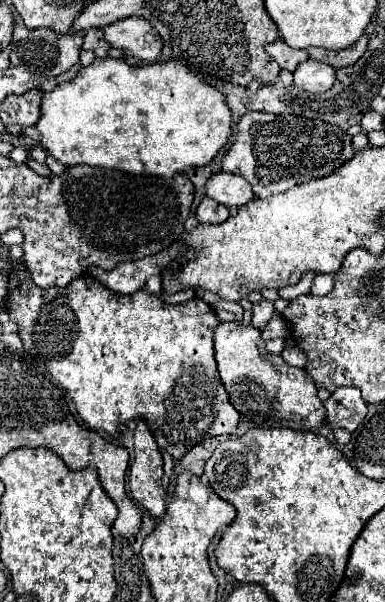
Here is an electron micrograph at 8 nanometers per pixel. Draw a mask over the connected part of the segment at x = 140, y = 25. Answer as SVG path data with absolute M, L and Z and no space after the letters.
M139 17L119 19L107 25L103 31L111 47L117 47L127 55L133 55L143 63L157 63L161 57L163 39L145 19Z

